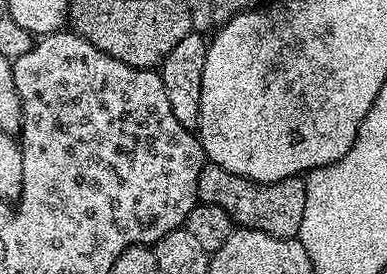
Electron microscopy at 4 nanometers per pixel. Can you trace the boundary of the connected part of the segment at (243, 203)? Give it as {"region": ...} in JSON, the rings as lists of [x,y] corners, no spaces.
{"region":[[[207,164],[199,172],[197,197],[202,202],[219,204],[219,208],[223,208],[223,212],[231,215],[238,227],[246,230],[262,230],[280,238],[297,238],[300,235],[303,224],[303,204],[307,204],[305,183],[300,177],[288,178],[282,182],[256,182],[250,178],[235,176],[235,172],[227,172],[227,168],[219,168],[212,164]]]}

